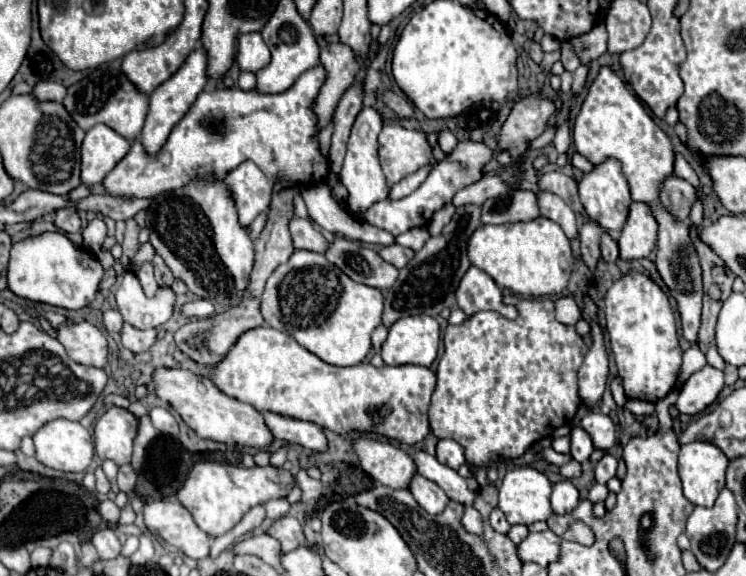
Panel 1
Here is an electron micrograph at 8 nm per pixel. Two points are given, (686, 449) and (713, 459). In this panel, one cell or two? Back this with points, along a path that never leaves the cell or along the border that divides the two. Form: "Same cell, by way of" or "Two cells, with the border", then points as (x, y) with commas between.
Same cell, by way of (697, 460)

